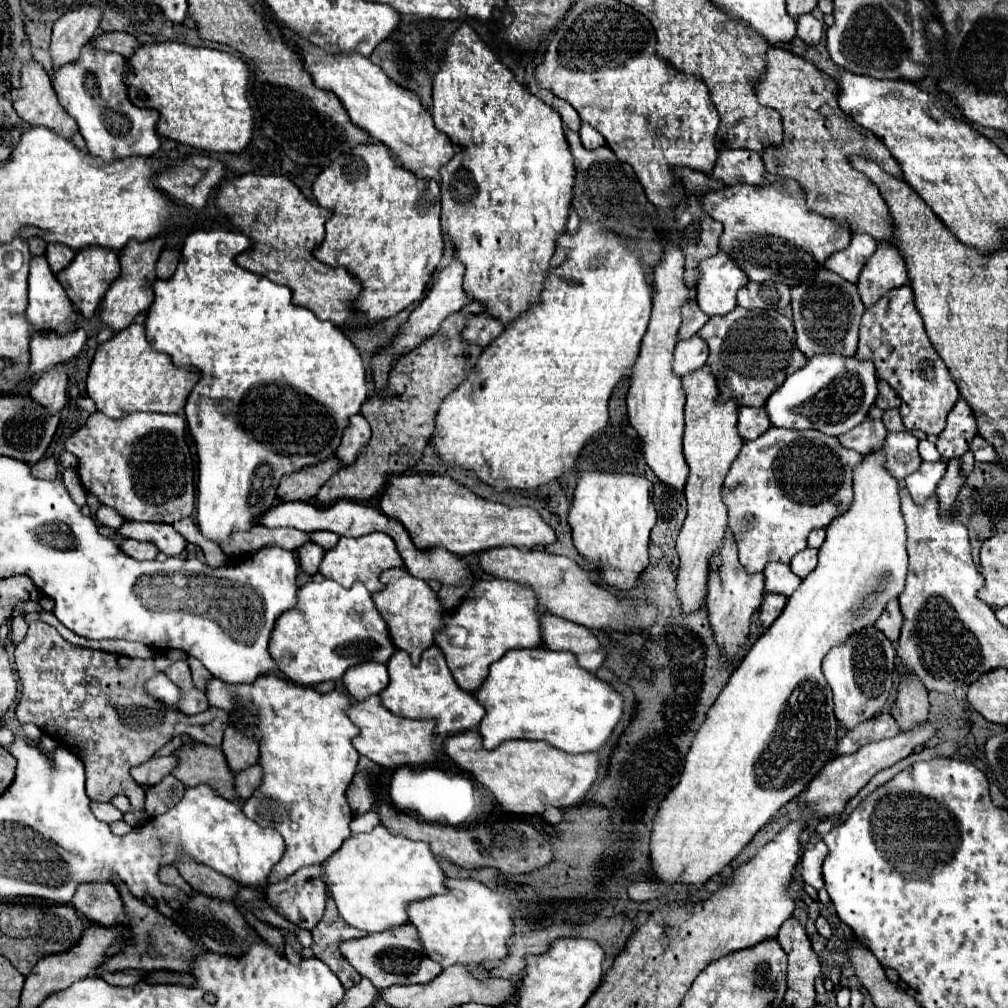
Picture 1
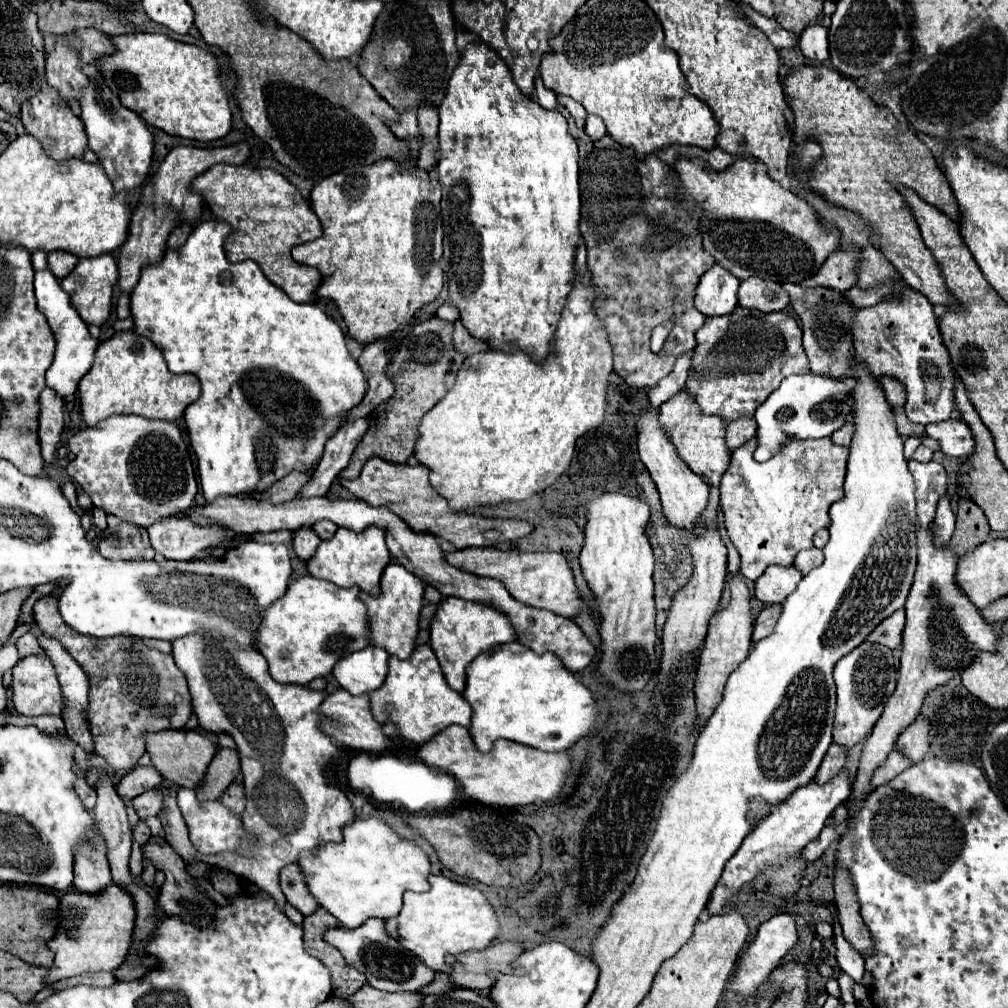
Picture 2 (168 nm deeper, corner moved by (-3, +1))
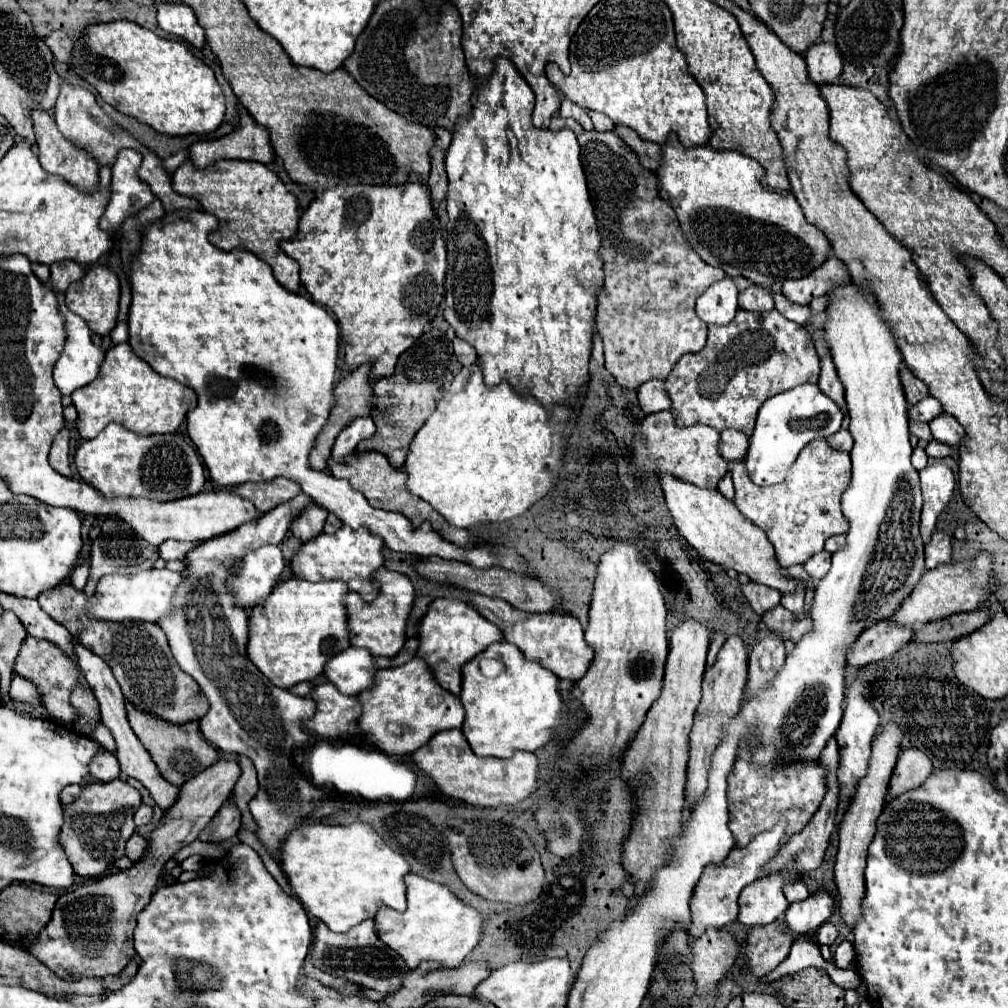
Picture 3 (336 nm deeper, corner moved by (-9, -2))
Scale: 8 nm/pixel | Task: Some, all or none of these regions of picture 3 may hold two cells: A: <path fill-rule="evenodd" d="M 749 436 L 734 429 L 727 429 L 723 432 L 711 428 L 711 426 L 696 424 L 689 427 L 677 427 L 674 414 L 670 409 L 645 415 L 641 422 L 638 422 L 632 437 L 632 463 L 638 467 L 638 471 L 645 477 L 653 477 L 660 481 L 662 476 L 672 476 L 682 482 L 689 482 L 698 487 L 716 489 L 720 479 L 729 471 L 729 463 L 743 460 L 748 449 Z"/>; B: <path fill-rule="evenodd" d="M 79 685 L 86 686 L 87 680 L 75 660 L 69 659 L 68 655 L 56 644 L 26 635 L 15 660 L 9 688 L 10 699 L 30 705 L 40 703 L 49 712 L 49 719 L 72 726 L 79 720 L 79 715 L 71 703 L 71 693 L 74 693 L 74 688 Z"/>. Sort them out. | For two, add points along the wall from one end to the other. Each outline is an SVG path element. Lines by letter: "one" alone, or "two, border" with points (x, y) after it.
A: two, border (720, 432), (718, 452), (729, 462)
B: two, border (13, 675), (18, 674), (27, 679), (37, 689), (40, 702)

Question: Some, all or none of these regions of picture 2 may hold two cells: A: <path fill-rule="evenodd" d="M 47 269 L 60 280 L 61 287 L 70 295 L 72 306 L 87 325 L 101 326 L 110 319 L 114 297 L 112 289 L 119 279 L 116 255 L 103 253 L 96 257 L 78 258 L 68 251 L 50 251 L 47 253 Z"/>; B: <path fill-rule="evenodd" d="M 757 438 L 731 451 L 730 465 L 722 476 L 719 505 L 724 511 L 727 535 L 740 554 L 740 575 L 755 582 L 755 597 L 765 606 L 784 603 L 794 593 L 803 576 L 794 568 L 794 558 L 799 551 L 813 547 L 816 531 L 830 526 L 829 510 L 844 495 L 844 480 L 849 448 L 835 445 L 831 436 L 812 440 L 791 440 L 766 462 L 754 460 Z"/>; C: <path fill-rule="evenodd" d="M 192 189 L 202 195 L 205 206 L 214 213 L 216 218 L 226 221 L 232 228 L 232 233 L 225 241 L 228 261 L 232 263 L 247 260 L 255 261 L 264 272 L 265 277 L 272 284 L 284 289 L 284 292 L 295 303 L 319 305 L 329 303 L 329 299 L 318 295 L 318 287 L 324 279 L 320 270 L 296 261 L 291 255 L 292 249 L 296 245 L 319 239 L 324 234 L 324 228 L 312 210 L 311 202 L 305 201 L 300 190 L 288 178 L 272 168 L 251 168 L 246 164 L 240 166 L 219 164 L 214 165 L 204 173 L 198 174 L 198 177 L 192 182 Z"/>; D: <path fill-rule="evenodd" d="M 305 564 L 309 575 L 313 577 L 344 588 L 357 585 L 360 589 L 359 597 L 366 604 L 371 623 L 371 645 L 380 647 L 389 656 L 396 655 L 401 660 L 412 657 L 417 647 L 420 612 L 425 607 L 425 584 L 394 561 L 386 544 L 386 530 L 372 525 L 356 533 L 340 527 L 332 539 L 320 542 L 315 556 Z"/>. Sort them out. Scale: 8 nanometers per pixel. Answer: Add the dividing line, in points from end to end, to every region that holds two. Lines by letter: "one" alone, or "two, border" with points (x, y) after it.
A: two, border (79, 258), (69, 273), (60, 280)
B: two, border (792, 565), (771, 564), (755, 581)
C: one
D: two, border (393, 561), (381, 572), (380, 591), (377, 595), (360, 590)

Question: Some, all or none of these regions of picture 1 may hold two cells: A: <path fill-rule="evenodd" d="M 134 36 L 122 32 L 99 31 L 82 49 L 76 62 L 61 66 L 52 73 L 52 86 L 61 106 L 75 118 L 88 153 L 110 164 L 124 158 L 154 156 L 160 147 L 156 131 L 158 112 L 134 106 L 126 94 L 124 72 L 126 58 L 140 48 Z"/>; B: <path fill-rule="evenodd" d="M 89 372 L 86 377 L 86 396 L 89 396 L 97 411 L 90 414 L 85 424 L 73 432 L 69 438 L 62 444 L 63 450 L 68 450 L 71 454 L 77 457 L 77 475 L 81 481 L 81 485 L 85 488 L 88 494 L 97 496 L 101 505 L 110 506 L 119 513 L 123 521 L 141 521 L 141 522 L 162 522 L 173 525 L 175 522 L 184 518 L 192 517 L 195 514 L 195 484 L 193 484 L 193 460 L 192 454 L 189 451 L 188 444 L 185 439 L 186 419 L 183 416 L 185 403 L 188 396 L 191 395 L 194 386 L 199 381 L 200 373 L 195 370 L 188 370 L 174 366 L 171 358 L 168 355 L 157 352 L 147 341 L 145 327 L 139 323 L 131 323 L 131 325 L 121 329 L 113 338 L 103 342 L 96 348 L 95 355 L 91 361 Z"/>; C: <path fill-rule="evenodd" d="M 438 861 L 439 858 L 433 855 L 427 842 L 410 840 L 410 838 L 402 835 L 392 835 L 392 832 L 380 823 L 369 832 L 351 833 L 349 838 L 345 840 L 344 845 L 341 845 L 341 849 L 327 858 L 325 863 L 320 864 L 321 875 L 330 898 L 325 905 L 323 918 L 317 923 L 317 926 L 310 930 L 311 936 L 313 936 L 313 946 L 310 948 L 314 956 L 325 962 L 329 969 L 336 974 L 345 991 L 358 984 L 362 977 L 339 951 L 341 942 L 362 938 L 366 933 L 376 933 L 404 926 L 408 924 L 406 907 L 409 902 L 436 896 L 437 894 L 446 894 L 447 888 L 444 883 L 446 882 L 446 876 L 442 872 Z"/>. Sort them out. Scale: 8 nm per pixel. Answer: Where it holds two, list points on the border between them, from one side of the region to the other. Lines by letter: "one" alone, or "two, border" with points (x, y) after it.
A: two, border (90, 42), (98, 49), (113, 51), (125, 59)
B: two, border (97, 411), (112, 418), (118, 418), (137, 410), (182, 414)
C: two, border (330, 897), (336, 906), (337, 912), (350, 925), (366, 932)

